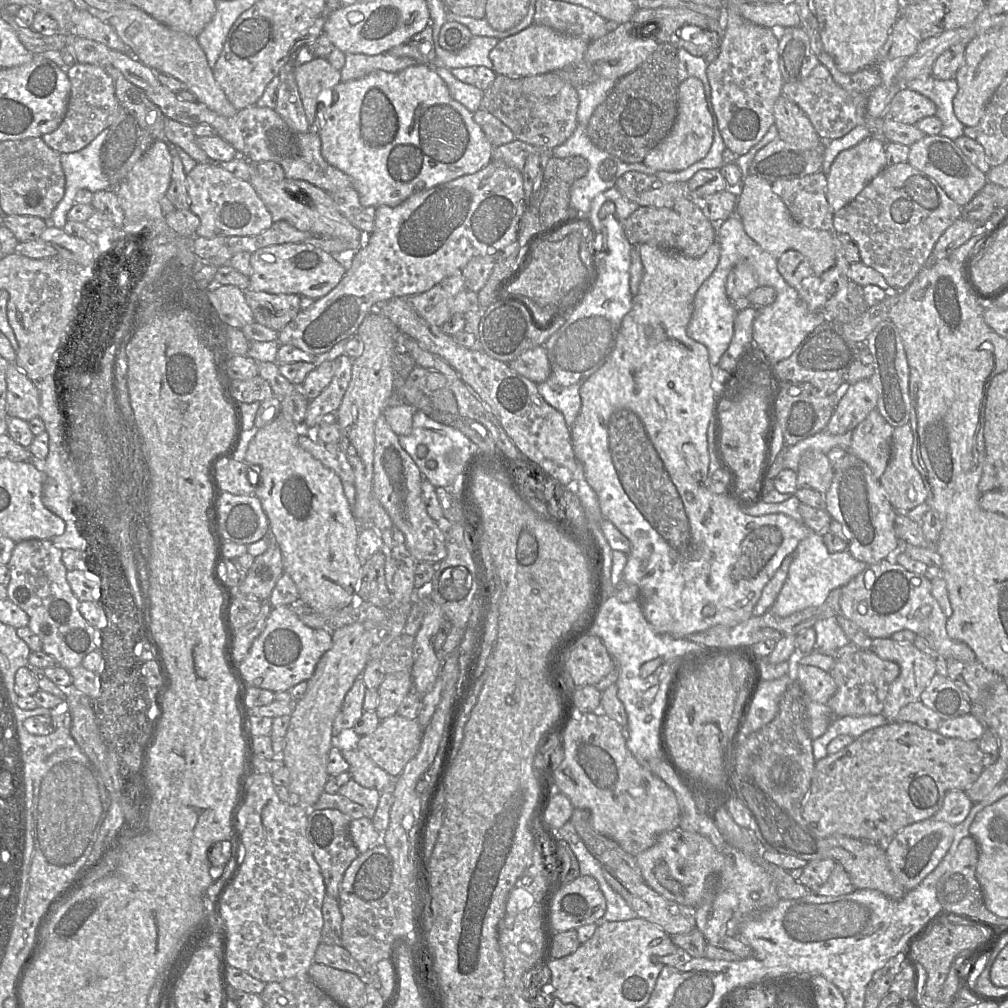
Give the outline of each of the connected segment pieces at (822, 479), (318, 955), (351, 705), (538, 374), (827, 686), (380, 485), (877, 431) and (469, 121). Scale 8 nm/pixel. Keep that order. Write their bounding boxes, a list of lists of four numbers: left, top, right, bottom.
[[796,449,833,495],[314,942,369,984],[332,677,366,736],[508,345,551,384],[797,665,837,704],[373,414,447,563],[848,409,894,481],[314,64,494,208]]

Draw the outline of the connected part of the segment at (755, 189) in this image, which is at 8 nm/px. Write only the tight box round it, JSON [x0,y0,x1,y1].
[735,174,836,275]

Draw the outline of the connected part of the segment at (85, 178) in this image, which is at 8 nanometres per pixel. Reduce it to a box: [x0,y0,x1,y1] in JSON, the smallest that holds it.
[45,127,112,228]

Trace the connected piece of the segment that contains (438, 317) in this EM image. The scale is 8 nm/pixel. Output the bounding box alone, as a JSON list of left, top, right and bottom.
[406,273,466,327]

